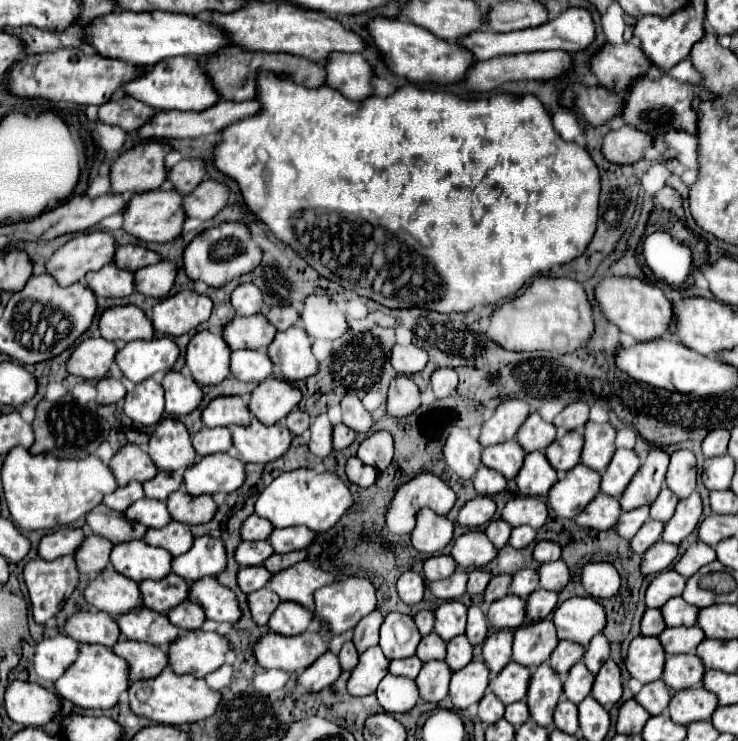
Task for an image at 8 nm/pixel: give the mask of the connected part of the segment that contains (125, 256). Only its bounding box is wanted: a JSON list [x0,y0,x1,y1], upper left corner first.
[115,244,161,270]

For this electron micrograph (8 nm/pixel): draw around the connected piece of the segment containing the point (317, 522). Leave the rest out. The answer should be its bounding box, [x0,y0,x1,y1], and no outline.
[255,470,353,532]

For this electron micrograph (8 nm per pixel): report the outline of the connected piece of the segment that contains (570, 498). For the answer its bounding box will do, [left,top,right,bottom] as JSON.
[549,464,601,518]

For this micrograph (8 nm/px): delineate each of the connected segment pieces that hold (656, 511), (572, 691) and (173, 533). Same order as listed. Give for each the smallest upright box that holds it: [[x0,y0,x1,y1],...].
[[651,486,679,522],[563,662,595,704],[145,520,195,556]]

